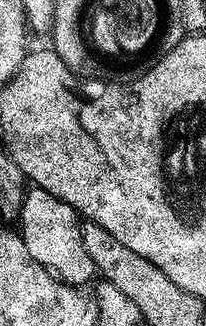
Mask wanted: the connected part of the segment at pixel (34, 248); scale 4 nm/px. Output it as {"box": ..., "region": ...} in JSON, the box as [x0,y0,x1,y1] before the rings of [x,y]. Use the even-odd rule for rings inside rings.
{"box":[17,186,97,287],"region":[[[31,186],[23,198],[23,207],[18,212],[17,233],[23,239],[25,248],[29,248],[29,256],[41,264],[54,278],[70,286],[86,287],[97,271],[89,251],[85,248],[85,240],[81,240],[83,222],[79,214],[65,200],[57,200],[53,192],[45,192],[39,186]]]}

